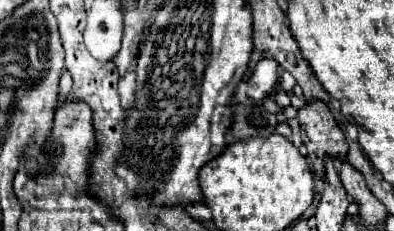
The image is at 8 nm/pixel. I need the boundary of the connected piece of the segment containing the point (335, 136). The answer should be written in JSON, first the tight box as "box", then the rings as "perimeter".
{"box":[297,101,349,161],"perimeter":[[[321,101],[307,103],[303,109],[299,109],[297,119],[301,123],[303,145],[309,149],[311,155],[319,159],[331,157],[345,161],[349,149],[345,141],[345,133],[339,129],[337,121],[333,119],[325,103]]]}

